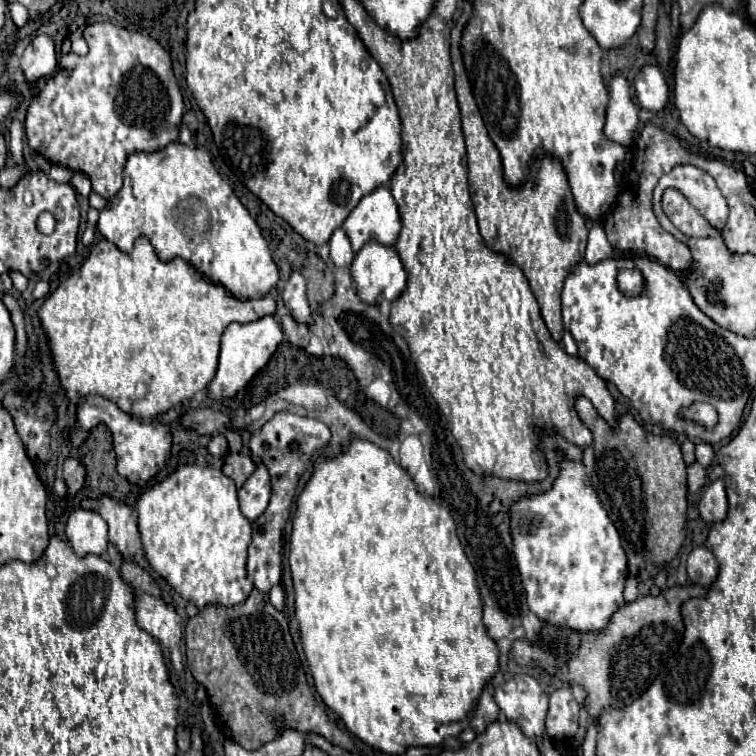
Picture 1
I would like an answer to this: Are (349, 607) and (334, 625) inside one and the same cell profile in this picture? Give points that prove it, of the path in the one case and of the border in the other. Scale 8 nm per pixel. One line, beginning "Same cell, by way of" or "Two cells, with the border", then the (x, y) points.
Same cell, by way of (343, 618)

